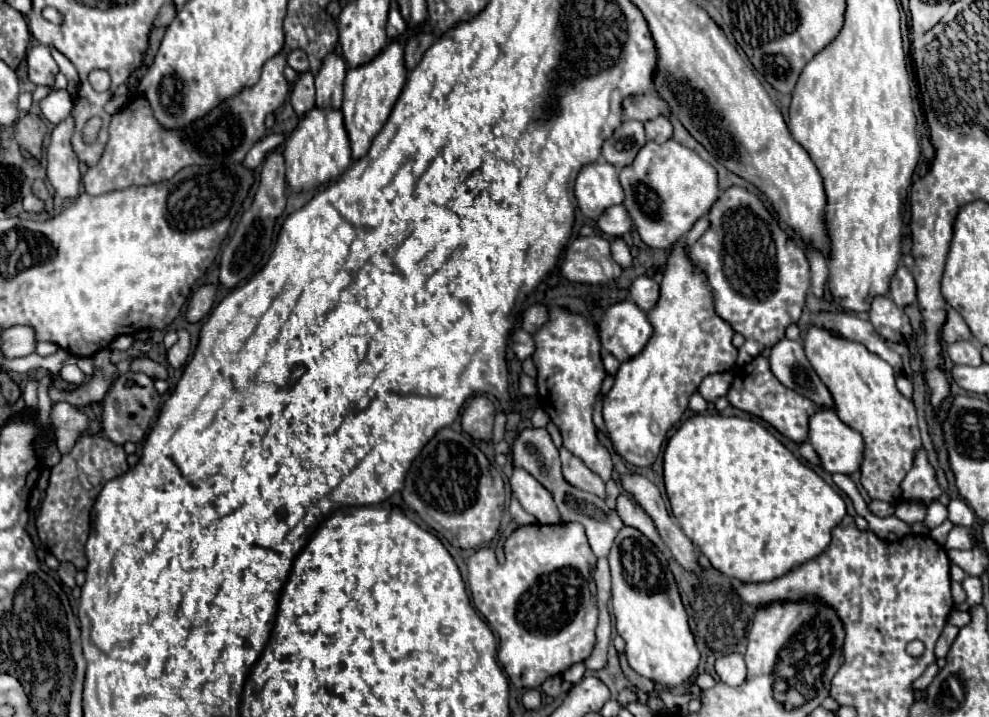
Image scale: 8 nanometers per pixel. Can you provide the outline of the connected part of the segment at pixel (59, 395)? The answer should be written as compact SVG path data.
M109 349L97 351L93 355L93 367L95 367L95 371L93 371L87 385L75 389L71 393L65 393L65 391L50 386L49 396L53 397L53 401L67 401L77 408L101 401L107 395L107 391L111 389L111 385L119 379L117 367L111 361L111 351Z

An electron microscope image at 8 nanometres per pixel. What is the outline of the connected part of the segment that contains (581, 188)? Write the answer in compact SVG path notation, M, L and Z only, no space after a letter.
M605 161L585 165L575 183L575 197L581 213L597 221L605 209L623 203L625 199L617 169Z

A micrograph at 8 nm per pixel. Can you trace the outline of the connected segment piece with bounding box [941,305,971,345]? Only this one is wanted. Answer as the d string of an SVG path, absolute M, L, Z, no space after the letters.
M947 305L945 311L947 311L947 319L945 319L943 327L941 327L941 339L947 345L953 343L953 341L959 341L959 339L971 339L971 331L965 325L963 317L951 305Z

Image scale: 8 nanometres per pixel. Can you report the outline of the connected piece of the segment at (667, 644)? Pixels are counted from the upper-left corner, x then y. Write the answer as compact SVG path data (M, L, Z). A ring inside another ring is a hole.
M623 527L617 531L607 559L613 585L613 613L617 631L627 643L625 655L631 669L665 687L681 685L697 669L699 649L689 631L687 615L665 555L641 531Z

